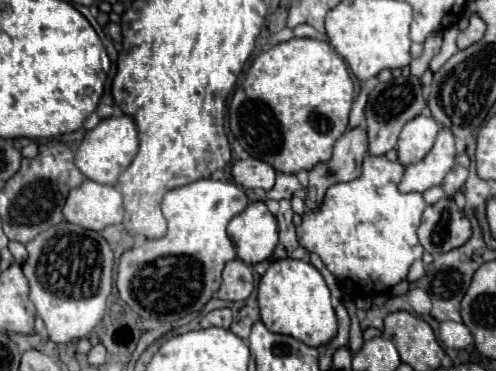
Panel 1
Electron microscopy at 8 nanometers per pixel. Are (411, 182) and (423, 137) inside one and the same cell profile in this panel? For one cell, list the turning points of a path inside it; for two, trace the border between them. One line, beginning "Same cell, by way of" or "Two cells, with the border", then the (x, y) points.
Two cells, with the border (405, 167), (420, 162), (432, 150), (441, 127)

